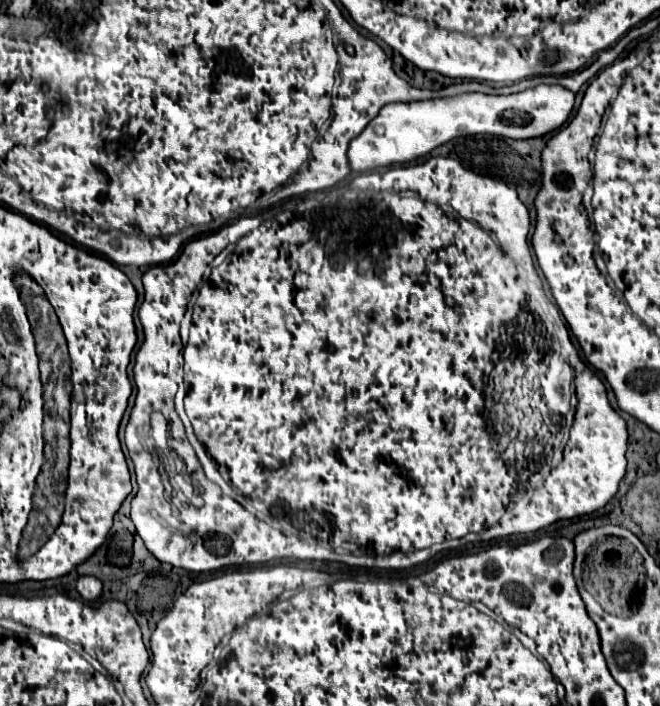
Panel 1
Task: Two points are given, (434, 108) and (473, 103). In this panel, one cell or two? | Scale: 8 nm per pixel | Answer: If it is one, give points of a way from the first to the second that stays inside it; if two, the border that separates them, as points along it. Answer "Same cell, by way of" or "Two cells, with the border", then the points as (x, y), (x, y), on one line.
Same cell, by way of (454, 107)

